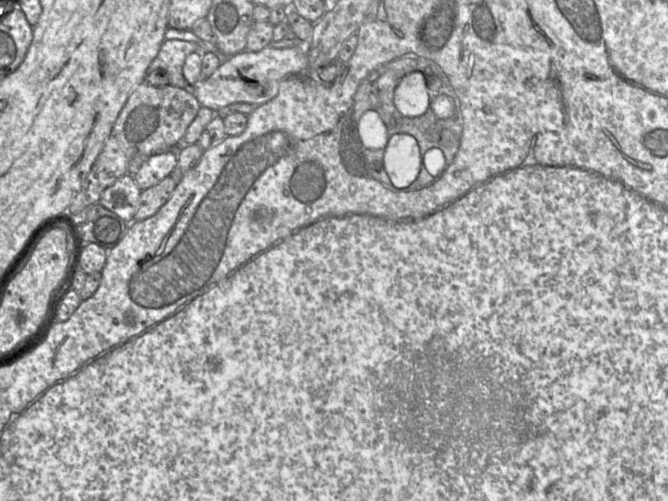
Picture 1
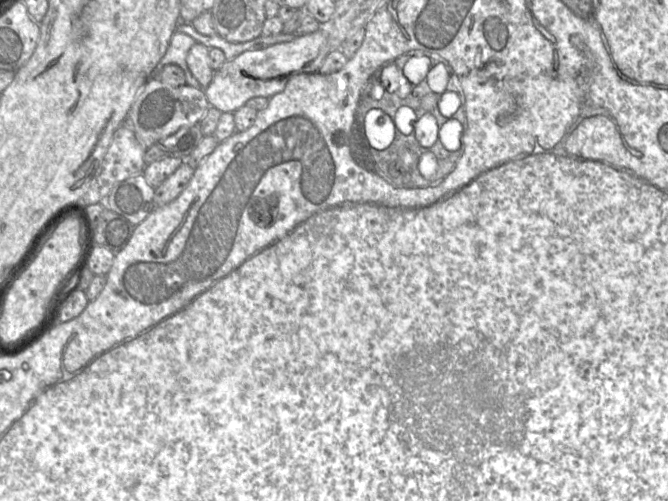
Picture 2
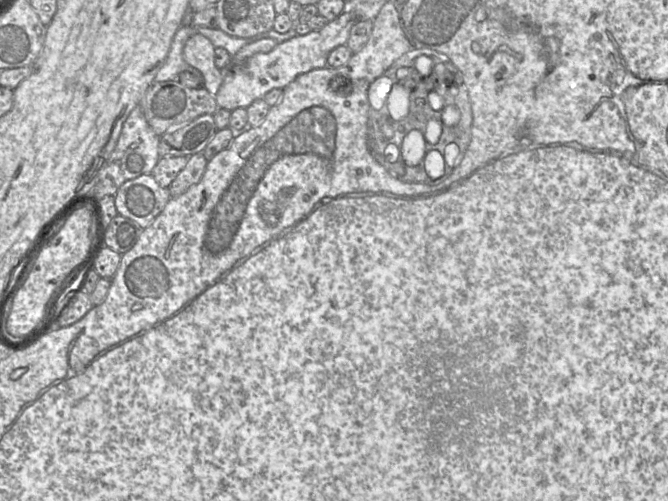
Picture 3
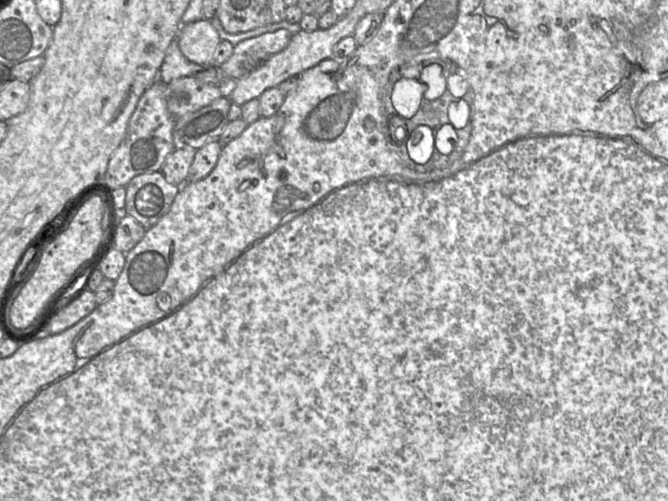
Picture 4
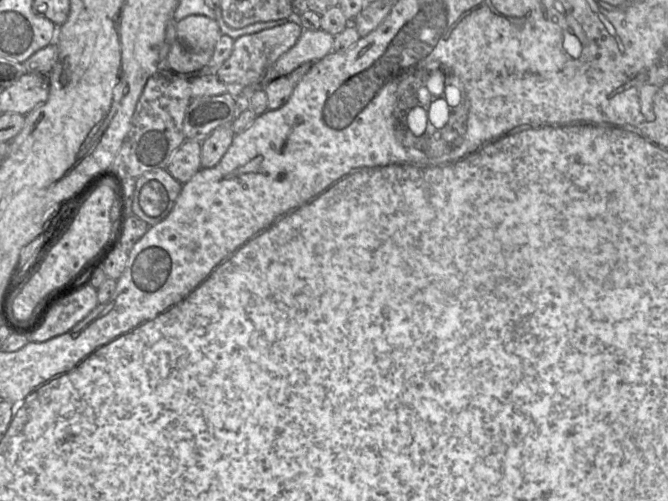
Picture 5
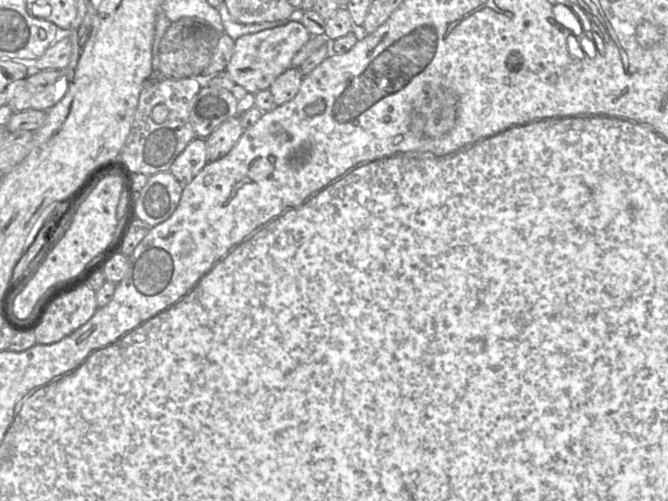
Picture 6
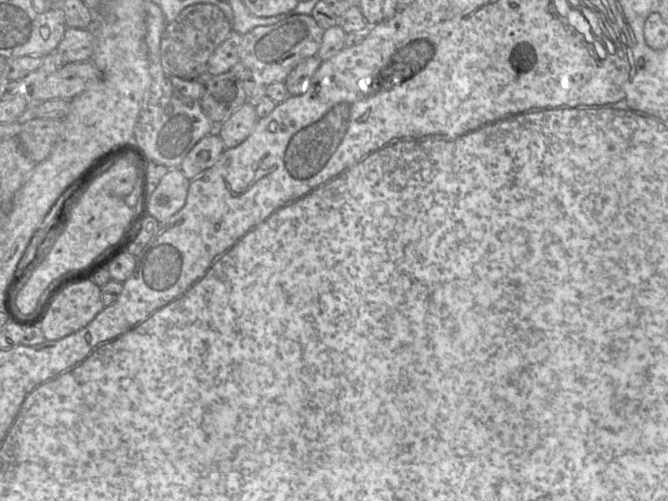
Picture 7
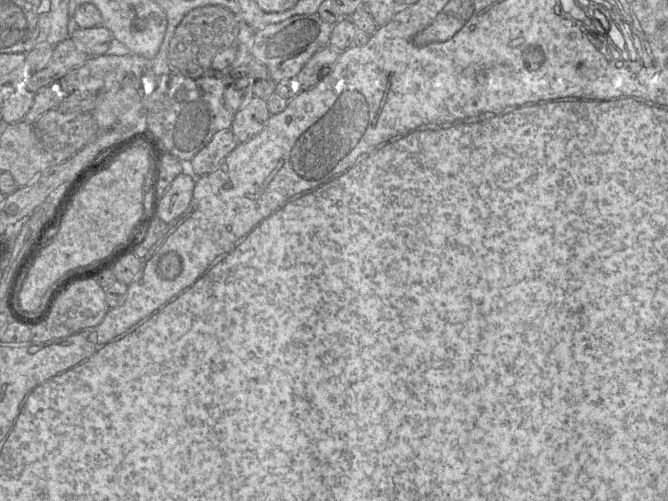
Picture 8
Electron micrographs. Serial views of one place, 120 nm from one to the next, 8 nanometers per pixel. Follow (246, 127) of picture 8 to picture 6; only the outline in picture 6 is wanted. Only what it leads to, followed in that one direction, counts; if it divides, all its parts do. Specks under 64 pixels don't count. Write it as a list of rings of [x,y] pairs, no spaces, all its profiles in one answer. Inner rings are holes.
[[[238,115],[220,124],[205,139],[208,161],[215,161],[225,156],[239,140],[243,131]]]

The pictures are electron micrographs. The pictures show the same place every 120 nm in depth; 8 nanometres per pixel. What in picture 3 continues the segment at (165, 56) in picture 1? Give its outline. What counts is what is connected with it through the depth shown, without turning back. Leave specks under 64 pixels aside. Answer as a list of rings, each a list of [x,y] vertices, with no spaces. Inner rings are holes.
[[[182,24],[173,37],[167,58],[157,72],[154,82],[178,81],[181,72],[190,72],[194,76],[203,77],[199,70],[190,66],[183,58],[183,48],[189,37],[196,34],[194,25]]]

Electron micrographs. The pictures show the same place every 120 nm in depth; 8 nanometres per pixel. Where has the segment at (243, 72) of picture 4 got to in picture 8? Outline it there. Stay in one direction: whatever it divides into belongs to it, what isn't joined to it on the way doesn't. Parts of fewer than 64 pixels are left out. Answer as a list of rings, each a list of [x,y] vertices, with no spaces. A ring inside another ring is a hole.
[[[317,13],[295,15],[257,31],[251,55],[268,68],[270,79],[276,83],[297,77],[307,61],[329,44],[332,27]]]

